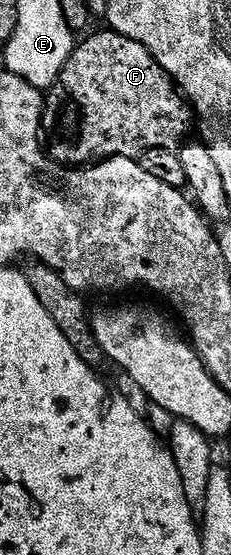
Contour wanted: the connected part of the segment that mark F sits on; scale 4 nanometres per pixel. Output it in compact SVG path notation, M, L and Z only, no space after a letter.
M102 27L99 33L90 33L75 44L58 77L45 90L42 129L45 136L50 136L48 152L55 161L81 167L104 157L137 158L152 147L174 149L183 144L185 133L192 129L192 110L174 80L143 45L112 28Z

